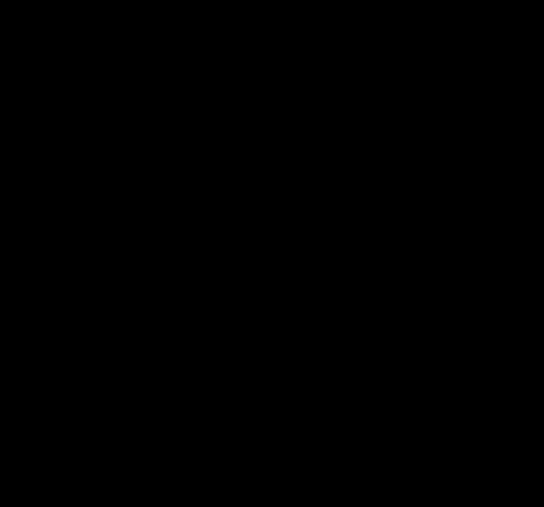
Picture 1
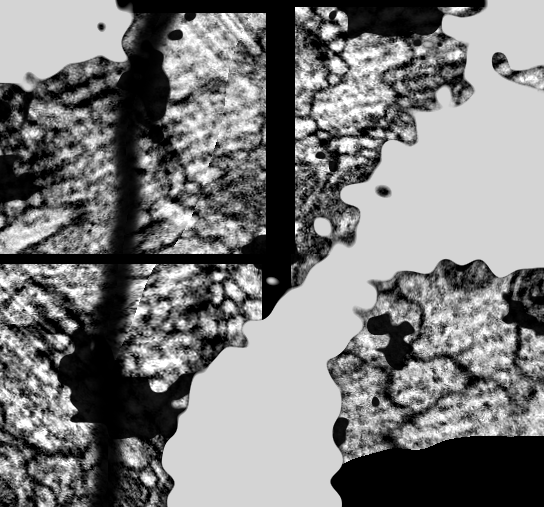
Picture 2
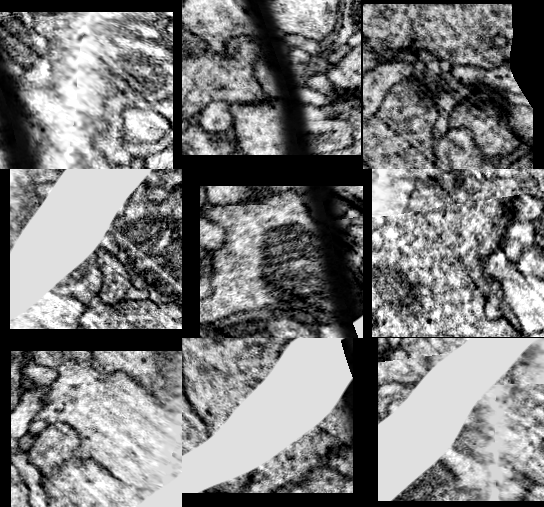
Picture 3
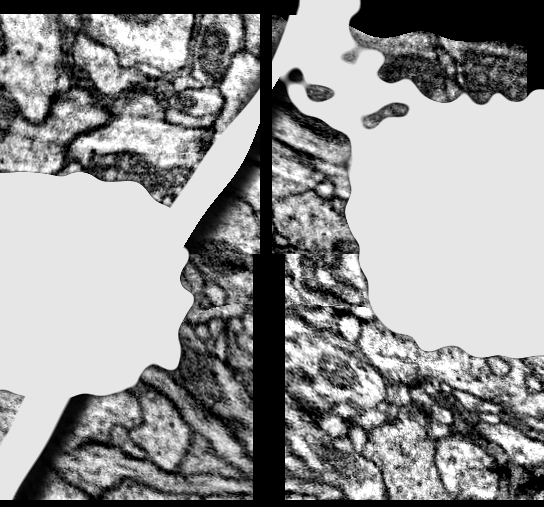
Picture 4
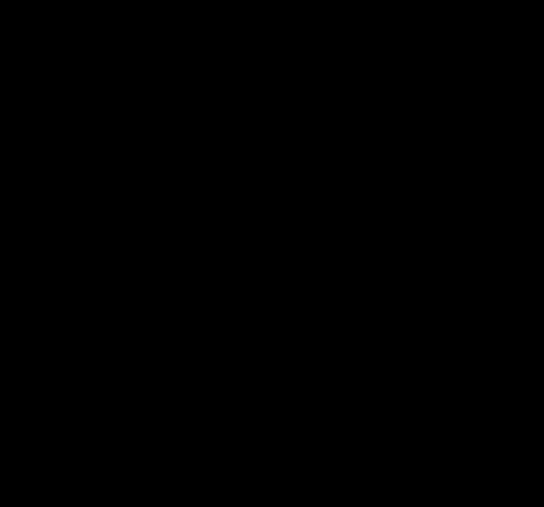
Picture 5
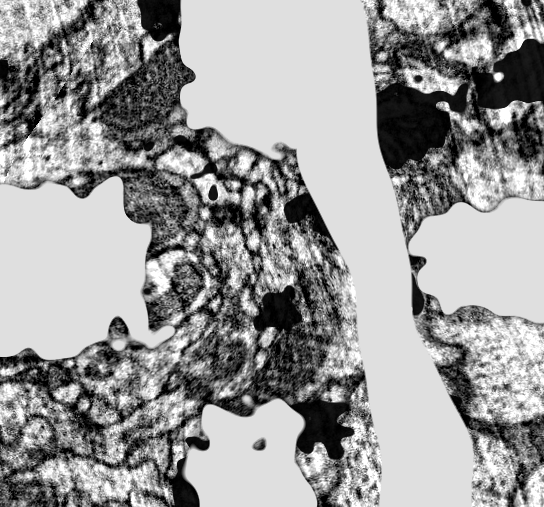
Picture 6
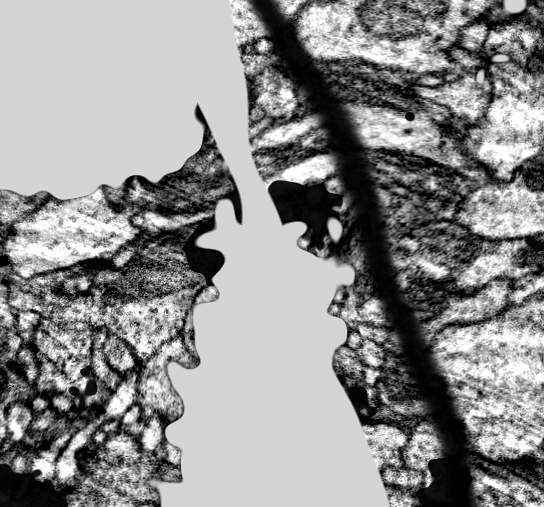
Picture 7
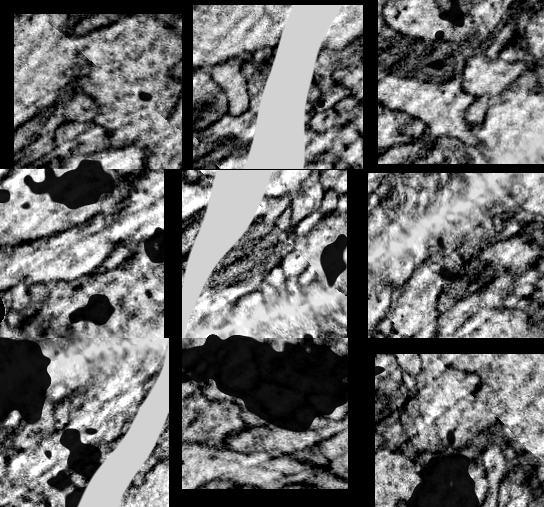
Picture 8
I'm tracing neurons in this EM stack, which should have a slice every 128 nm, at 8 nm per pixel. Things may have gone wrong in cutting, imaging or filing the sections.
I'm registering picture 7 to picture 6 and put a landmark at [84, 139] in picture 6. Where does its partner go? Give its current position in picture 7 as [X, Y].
[133, 209]

